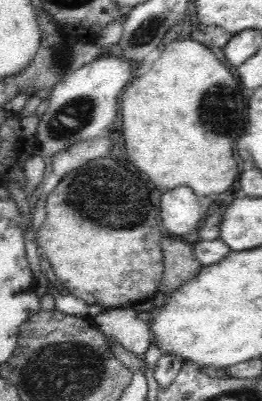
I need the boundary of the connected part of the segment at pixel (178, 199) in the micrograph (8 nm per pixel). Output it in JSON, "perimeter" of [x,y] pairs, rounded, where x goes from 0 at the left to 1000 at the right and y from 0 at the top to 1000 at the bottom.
{"perimeter":[[[706,464],[622,484],[607,534],[630,586],[687,596],[763,569],[775,531],[760,524],[760,499],[763,494],[729,479],[729,469]]]}

